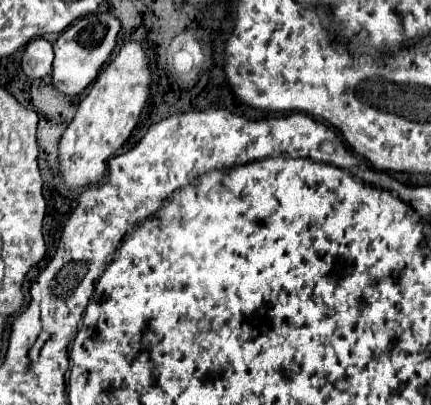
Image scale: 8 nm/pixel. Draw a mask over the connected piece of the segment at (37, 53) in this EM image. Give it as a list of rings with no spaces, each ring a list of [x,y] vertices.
[[[40,37],[26,45],[26,51],[22,57],[22,69],[30,79],[40,79],[52,73],[52,61],[54,61],[52,43]]]

